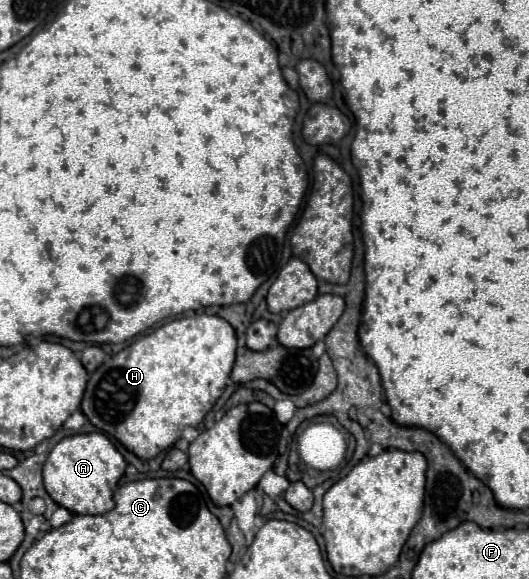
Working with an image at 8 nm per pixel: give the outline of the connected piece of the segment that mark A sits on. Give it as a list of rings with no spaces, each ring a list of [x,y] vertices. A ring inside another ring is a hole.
[[[78,433],[64,437],[48,453],[44,463],[44,487],[48,495],[62,507],[80,515],[102,515],[112,511],[112,493],[126,469],[126,459],[116,445],[102,433]]]

